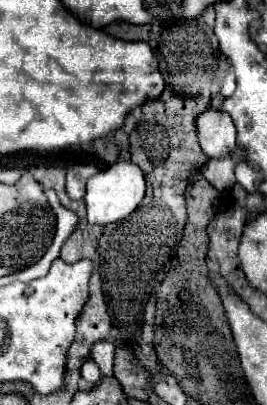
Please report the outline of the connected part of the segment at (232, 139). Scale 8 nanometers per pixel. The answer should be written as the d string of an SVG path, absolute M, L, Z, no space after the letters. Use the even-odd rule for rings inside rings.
M206 110L196 120L198 142L208 158L222 158L236 146L236 126L230 114L222 110Z

